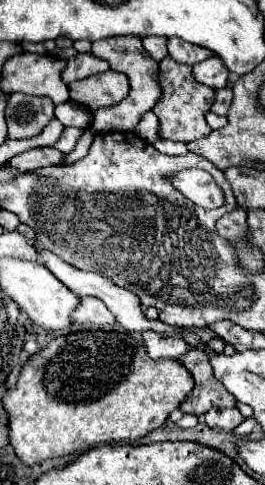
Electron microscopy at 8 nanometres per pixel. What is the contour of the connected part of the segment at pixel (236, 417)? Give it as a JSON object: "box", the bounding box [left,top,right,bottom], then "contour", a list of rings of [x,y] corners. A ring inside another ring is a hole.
{"box":[203,407,241,431],"contour":[[[231,407],[231,409],[211,409],[209,413],[203,415],[205,423],[211,427],[211,429],[217,429],[217,431],[233,431],[241,421],[241,413]]]}

